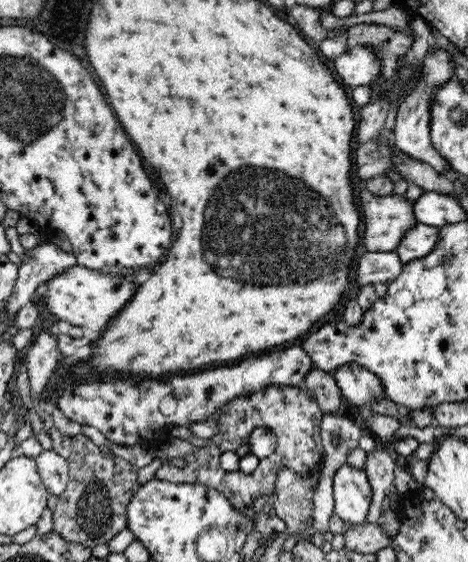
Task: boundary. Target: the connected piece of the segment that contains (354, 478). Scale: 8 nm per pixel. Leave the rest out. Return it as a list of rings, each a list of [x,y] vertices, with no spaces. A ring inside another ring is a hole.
[[[344,463],[331,476],[334,514],[352,526],[365,524],[372,498],[367,474]]]

